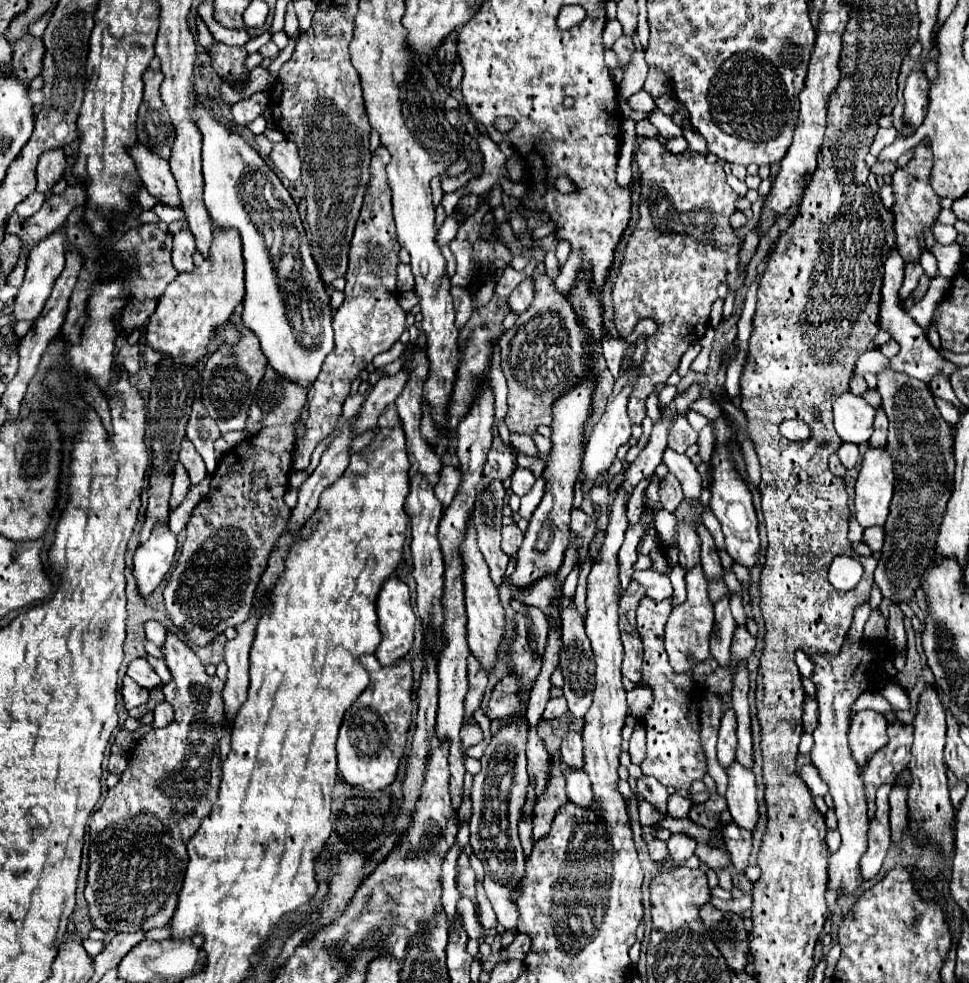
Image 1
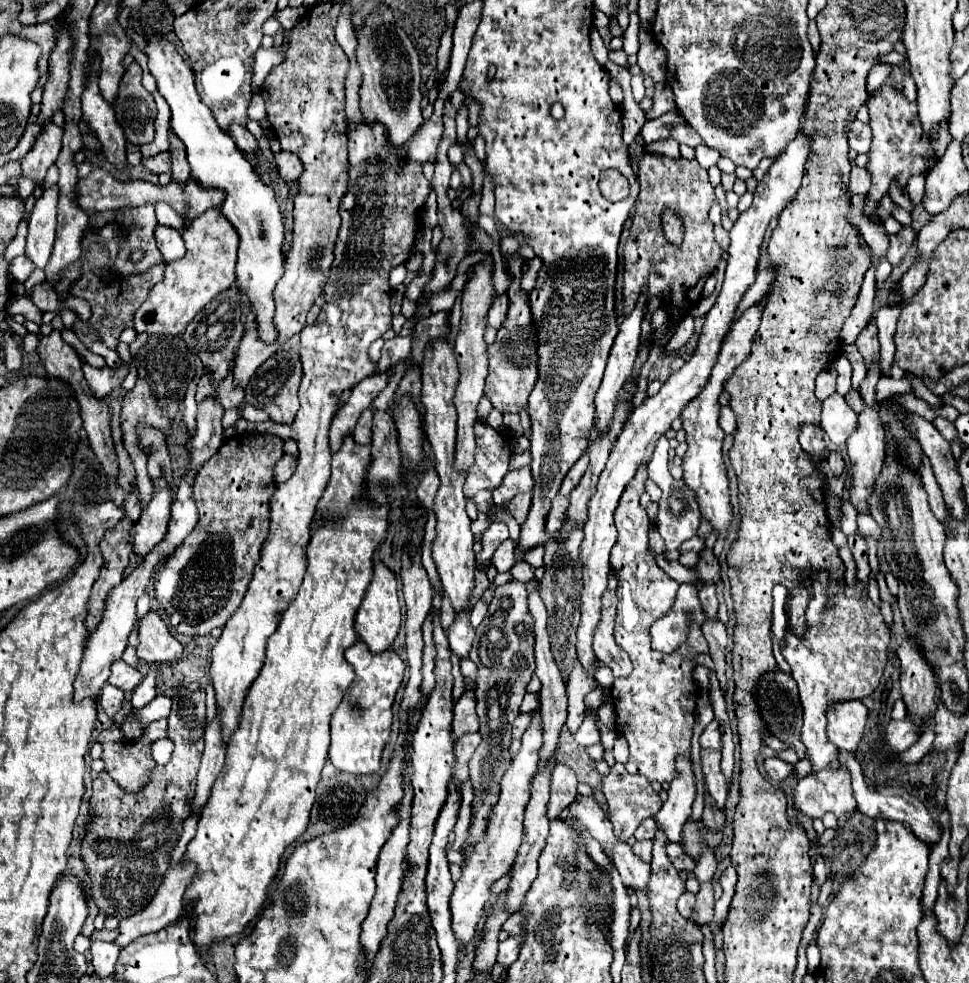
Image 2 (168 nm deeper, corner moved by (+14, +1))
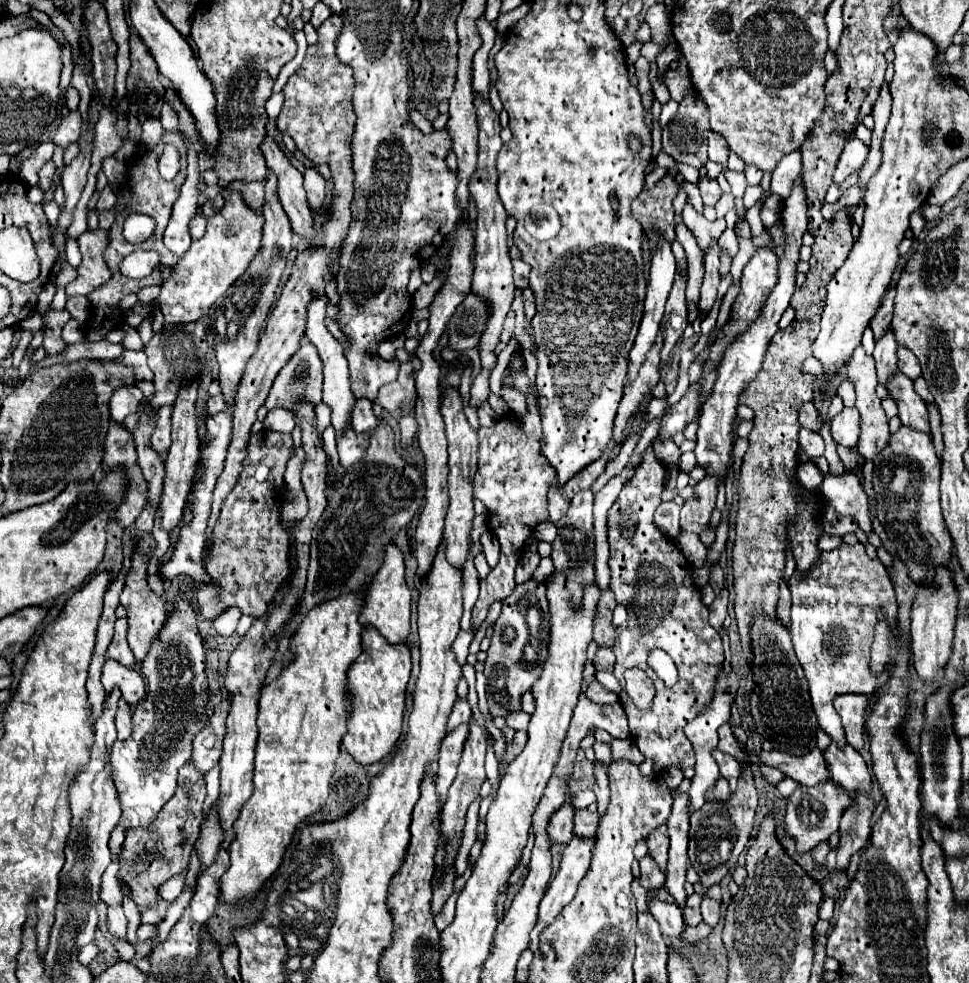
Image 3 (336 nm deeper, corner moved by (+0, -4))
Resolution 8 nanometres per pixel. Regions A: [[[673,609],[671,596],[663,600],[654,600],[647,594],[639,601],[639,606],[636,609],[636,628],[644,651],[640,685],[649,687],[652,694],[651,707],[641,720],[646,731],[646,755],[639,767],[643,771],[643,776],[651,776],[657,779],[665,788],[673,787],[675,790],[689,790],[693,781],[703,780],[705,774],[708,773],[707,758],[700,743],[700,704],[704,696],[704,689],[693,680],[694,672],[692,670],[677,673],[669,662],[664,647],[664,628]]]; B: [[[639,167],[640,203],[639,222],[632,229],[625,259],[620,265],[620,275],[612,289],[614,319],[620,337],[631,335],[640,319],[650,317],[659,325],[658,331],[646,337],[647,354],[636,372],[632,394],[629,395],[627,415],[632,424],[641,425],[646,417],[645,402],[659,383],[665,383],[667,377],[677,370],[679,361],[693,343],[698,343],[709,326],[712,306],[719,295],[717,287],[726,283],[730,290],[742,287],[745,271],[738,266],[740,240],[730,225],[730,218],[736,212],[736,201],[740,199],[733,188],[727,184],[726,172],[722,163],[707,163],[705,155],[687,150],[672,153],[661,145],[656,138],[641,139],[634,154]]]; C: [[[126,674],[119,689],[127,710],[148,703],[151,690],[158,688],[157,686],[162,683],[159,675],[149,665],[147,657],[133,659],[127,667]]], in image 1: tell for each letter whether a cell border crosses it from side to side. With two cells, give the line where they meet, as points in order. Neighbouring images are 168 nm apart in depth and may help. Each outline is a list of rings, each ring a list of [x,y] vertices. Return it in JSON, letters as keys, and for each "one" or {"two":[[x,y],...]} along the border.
{"A":"one","B":"one","C":{"two":[[126,675],[130,676],[149,692]]}}

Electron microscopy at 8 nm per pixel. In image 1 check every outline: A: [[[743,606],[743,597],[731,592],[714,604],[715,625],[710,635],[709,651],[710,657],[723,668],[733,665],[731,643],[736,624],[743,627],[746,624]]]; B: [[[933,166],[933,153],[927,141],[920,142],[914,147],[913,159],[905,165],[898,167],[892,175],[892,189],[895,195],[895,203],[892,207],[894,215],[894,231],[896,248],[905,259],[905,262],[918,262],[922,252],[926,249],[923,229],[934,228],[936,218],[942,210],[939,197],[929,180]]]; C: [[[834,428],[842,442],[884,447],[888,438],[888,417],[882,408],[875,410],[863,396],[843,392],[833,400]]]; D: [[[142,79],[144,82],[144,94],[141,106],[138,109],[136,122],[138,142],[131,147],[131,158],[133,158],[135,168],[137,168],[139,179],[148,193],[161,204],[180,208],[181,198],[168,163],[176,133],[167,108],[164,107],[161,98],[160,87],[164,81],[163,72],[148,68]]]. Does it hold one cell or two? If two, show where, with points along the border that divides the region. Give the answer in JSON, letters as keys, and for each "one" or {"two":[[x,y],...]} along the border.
{"A":{"two":[[729,593],[728,604],[736,623]]},"B":"one","C":{"two":[[876,410],[872,427],[868,443]]},"D":{"two":[[137,142],[141,142],[152,152],[167,160]]}}

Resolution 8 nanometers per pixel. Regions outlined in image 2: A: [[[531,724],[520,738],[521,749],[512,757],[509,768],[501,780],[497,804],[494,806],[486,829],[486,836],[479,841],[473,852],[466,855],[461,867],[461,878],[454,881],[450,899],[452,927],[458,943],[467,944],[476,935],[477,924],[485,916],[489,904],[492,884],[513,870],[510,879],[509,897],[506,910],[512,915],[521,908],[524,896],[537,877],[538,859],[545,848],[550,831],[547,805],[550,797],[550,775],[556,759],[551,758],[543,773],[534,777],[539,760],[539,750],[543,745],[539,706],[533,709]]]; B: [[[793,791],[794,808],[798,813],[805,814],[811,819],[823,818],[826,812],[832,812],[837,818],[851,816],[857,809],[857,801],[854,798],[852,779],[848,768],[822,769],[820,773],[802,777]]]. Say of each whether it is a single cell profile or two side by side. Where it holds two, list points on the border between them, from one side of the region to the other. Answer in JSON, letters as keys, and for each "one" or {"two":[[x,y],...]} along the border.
{"A":{"two":[[534,777],[530,783],[529,798],[523,814],[522,841],[517,848],[511,867]]},"B":"one"}

